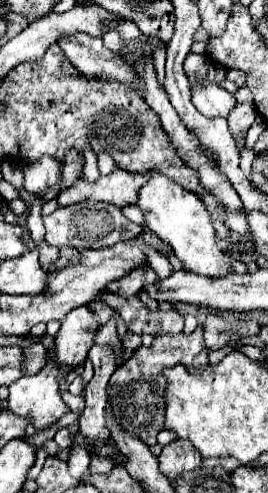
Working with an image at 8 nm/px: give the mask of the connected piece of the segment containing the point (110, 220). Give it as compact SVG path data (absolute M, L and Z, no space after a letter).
M80 202L74 206L56 208L56 212L44 216L44 226L46 226L46 242L50 246L58 246L58 248L74 246L78 250L114 246L142 232L142 226L136 226L130 220L126 220L120 208L104 202Z

